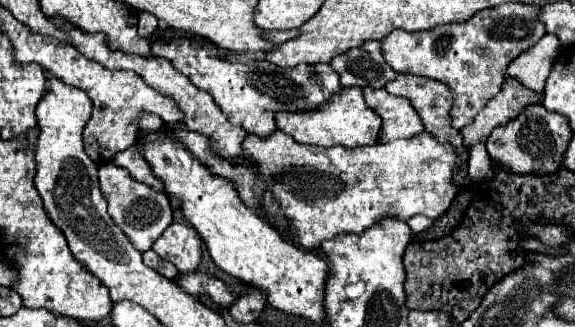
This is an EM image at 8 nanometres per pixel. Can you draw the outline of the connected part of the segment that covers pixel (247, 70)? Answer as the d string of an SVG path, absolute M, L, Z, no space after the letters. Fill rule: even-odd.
M168 31L168 41L152 41L152 53L156 57L166 57L172 67L184 73L196 87L210 93L216 105L226 111L228 121L244 127L248 133L268 137L276 127L276 113L290 111L302 113L320 107L330 101L334 93L342 91L340 79L336 71L326 63L316 65L296 65L296 67L276 67L268 61L254 61L250 65L244 63L228 63L218 59L216 55L204 53L186 43L188 33Z

